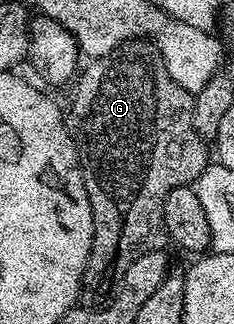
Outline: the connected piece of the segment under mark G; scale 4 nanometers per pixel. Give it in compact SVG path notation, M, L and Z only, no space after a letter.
M117 50L91 59L90 65L81 69L73 85L74 101L70 104L70 112L68 108L70 136L78 151L78 165L82 168L94 215L94 244L90 247L90 259L82 274L83 289L94 296L104 295L110 283L114 279L115 283L137 256L167 247L166 223L162 217L166 195L174 188L193 185L212 160L207 141L196 134L192 122L194 96L171 80L162 66L153 68L136 53L124 51Z

